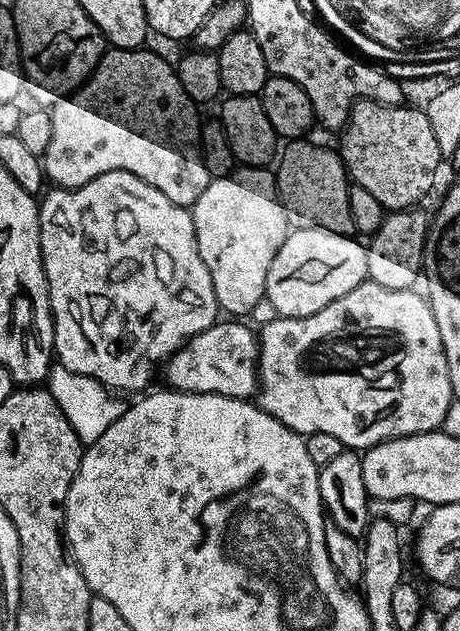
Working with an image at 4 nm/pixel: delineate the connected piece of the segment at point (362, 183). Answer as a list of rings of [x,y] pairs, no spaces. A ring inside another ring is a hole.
[[[357,100],[352,106],[348,122],[342,129],[344,145],[338,148],[349,181],[355,187],[367,190],[372,197],[378,198],[388,212],[400,212],[404,208],[414,208],[421,203],[420,199],[436,184],[436,171],[440,168],[442,157],[438,141],[434,138],[433,127],[427,114],[419,107],[380,104],[377,100]]]

